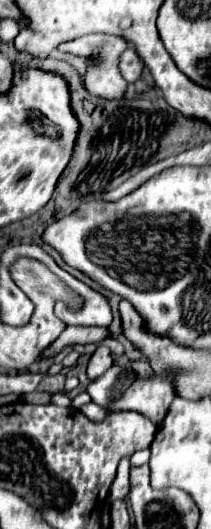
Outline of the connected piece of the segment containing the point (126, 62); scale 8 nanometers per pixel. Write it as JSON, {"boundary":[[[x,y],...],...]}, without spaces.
{"boundary":[[[128,47],[122,55],[120,55],[120,63],[118,63],[120,75],[128,81],[128,83],[136,83],[142,75],[142,63],[140,57],[136,55],[136,51],[132,47]]]}

